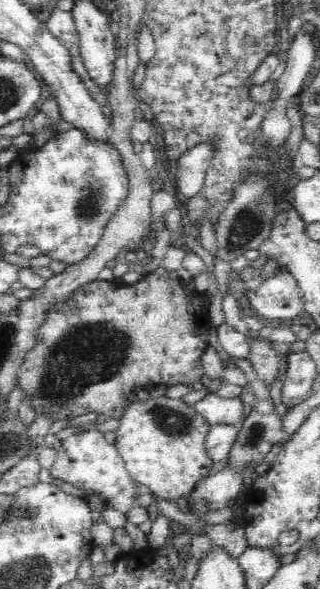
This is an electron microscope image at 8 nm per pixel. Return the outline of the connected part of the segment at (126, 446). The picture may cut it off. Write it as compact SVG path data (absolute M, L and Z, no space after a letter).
M165 394L150 396L145 401L127 402L118 418L115 447L129 475L155 498L185 502L214 465L204 446L209 427L196 414L194 406Z

